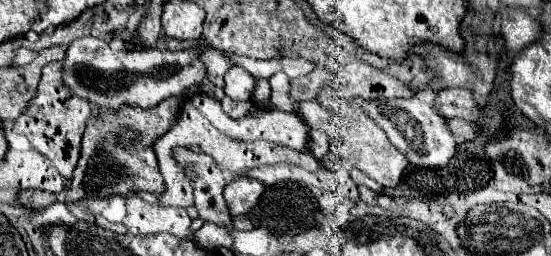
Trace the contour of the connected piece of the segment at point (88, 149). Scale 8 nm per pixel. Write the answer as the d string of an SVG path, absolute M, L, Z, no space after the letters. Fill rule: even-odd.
M182 97L164 99L154 109L140 109L140 107L122 107L116 111L100 111L98 117L90 117L86 123L84 139L82 139L82 153L76 165L76 171L69 189L59 194L52 194L40 190L25 190L18 194L19 203L29 208L42 209L54 202L69 203L81 199L104 199L112 195L126 195L126 193L154 193L160 195L164 191L164 181L158 169L158 159L152 151L152 143L160 135L164 135L172 123L178 121L182 109ZM130 129L138 133L138 137L128 147L120 147L120 133Z

